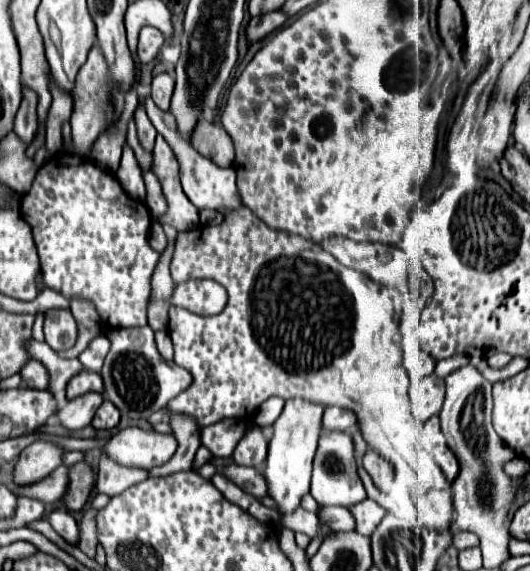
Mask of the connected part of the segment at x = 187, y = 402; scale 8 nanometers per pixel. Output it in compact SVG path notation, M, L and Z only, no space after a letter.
M248 207L228 213L218 227L198 225L192 231L180 233L170 261L170 273L175 283L214 279L228 291L228 305L218 315L200 317L178 307L170 307L168 311L174 363L192 373L192 385L166 405L170 415L194 417L198 427L204 429L226 417L252 417L256 409L274 395L282 399L300 397L324 407L338 405L352 409L358 415L358 427L362 429L368 447L386 459L392 465L394 475L410 487L422 525L440 531L452 523L454 507L450 483L428 451L414 451L418 429L410 413L408 375L402 367L398 329L400 307L394 303L398 299L396 289L384 289L366 275L340 265L328 251L302 237L298 239L284 231L272 231L248 211Z

